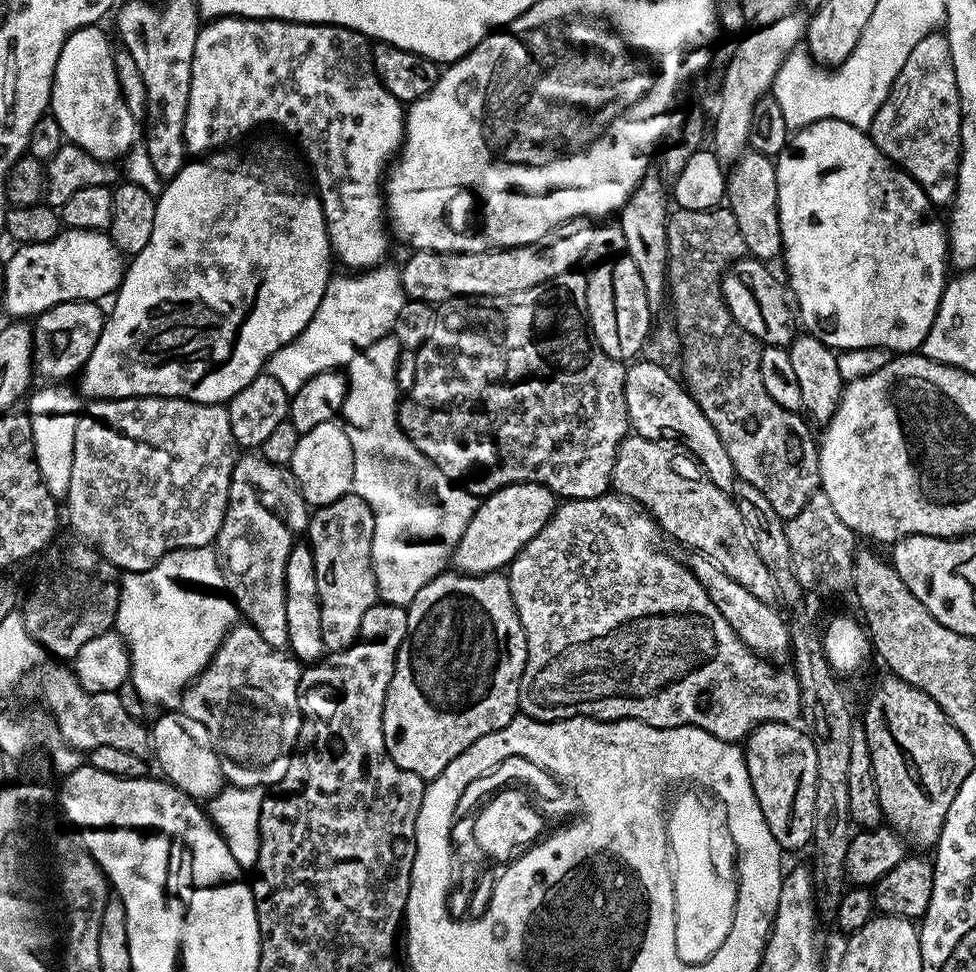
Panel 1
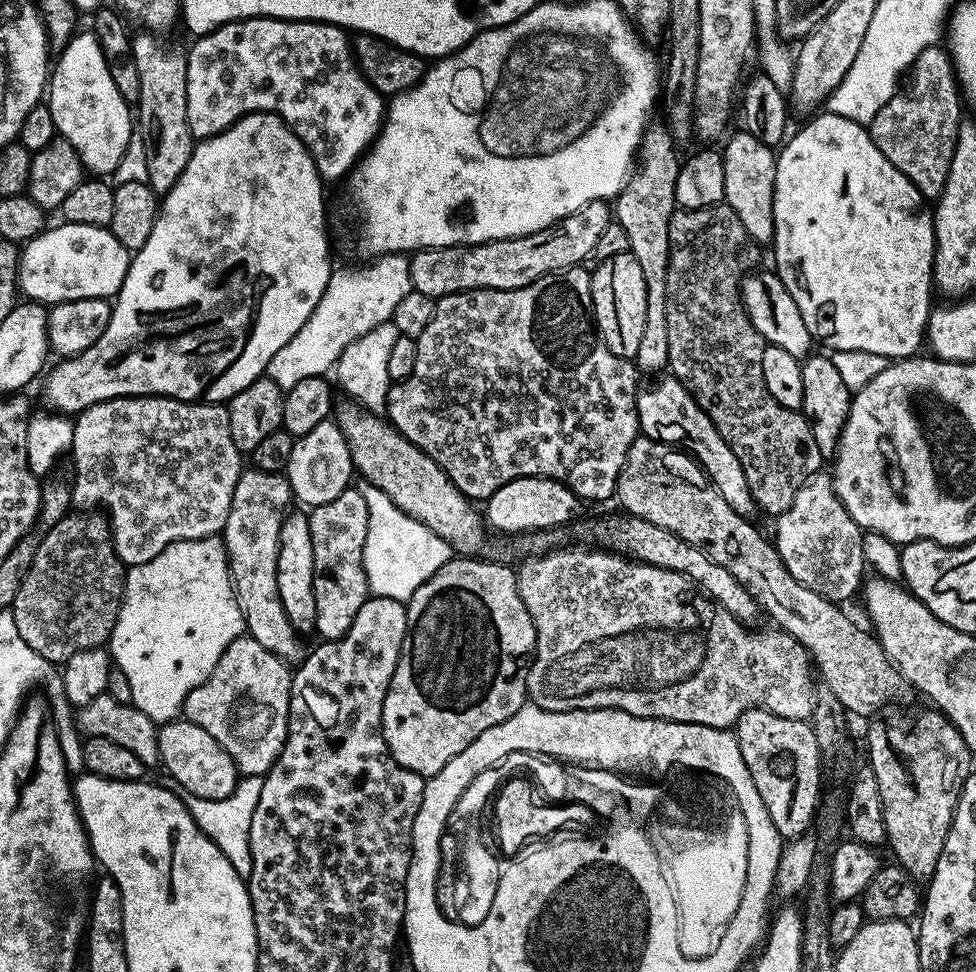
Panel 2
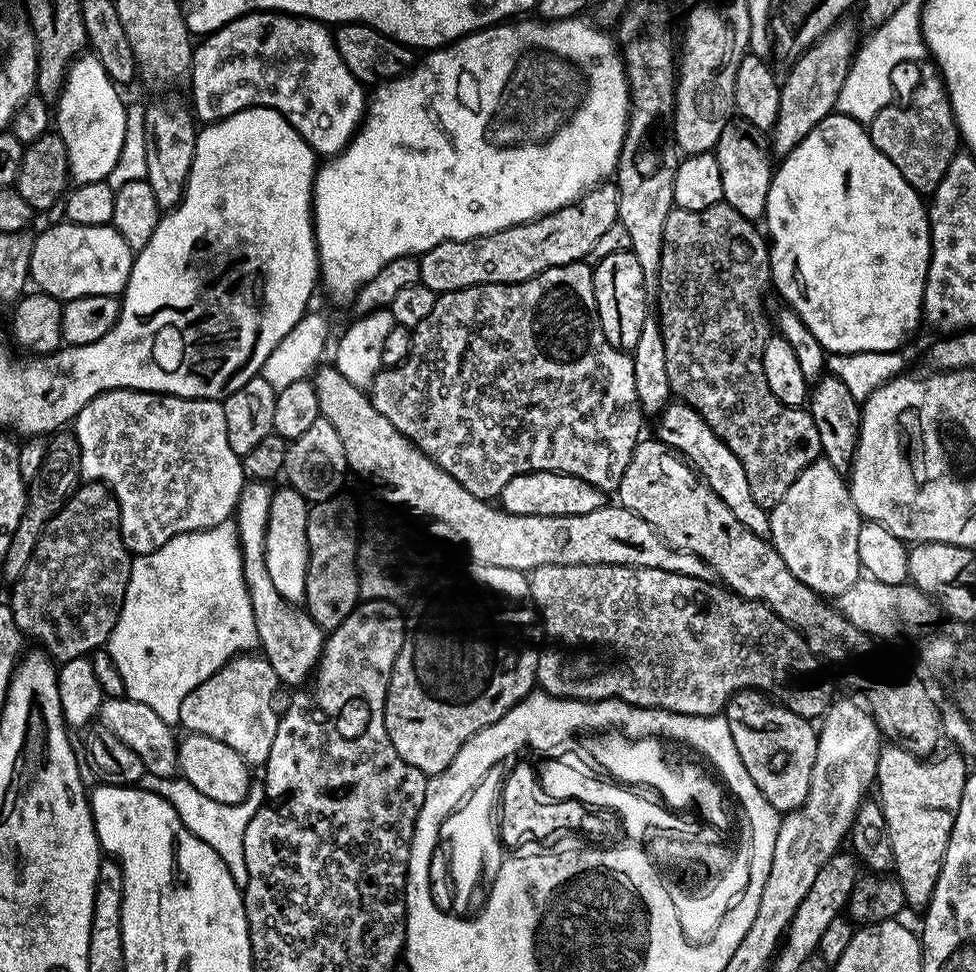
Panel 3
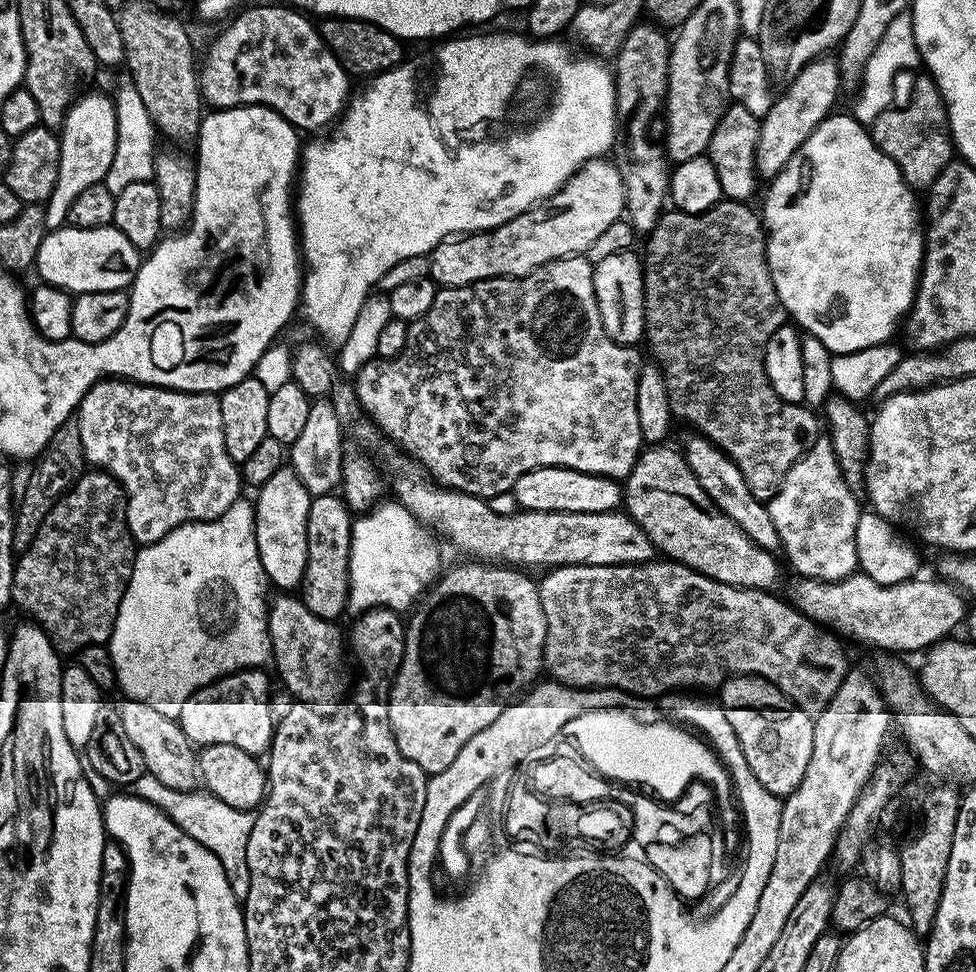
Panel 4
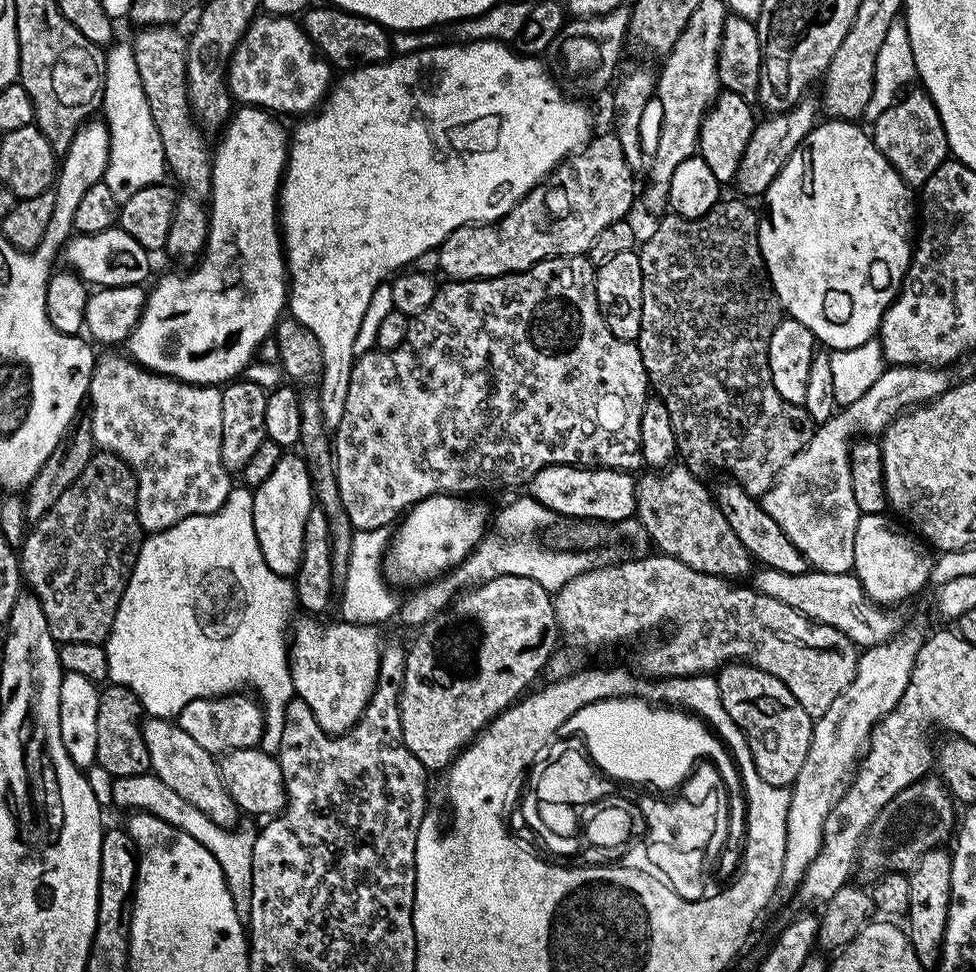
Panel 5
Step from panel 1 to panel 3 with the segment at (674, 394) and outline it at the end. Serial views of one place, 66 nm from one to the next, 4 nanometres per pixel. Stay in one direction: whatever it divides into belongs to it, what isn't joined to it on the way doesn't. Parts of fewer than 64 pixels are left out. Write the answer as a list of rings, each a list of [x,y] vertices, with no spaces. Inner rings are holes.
[[[669,402],[655,424],[655,439],[668,445],[673,452],[688,461],[708,488],[714,490],[714,494],[718,494],[718,498],[722,498],[726,506],[730,506],[730,514],[734,514],[734,518],[738,518],[738,522],[742,522],[746,530],[763,537],[769,535],[769,509],[754,502],[754,494],[750,494],[750,482],[746,478],[746,470],[742,470],[742,462],[738,462],[734,450],[730,450],[730,446],[726,446],[716,437],[714,430],[710,430],[707,422],[689,404]]]

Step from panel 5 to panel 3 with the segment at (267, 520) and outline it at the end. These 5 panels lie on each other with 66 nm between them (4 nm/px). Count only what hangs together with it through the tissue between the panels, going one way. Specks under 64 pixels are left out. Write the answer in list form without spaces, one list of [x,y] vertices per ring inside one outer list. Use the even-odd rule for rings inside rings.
[[[291,486],[277,487],[270,502],[270,518],[266,522],[266,570],[270,570],[270,579],[278,594],[288,604],[303,605],[306,594],[306,570],[308,569],[308,543],[306,542],[306,518],[310,507],[301,492]]]

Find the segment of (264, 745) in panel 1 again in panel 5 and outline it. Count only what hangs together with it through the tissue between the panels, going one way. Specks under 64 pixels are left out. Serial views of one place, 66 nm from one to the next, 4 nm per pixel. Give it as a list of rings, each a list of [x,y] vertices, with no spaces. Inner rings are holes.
[[[248,694],[202,696],[190,702],[180,711],[178,717],[180,728],[186,730],[186,734],[190,734],[194,742],[198,742],[198,746],[213,754],[257,747],[264,733],[264,710],[251,695],[250,697],[244,695]]]

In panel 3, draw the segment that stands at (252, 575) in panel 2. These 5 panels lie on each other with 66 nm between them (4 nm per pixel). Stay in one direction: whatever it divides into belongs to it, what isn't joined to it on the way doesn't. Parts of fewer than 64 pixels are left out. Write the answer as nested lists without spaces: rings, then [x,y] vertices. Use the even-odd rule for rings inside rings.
[[[268,482],[245,483],[236,503],[234,523],[240,539],[250,606],[254,610],[254,626],[258,626],[258,648],[270,666],[274,666],[274,674],[281,685],[288,686],[300,684],[315,673],[324,652],[326,633],[308,617],[303,607],[284,601],[270,579],[270,570],[266,570],[266,522],[270,518],[273,491],[273,485]]]

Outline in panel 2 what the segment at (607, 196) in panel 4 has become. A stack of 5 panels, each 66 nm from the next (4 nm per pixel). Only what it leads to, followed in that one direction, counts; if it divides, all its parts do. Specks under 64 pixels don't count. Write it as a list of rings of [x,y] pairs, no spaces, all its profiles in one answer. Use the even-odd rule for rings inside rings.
[[[595,200],[574,214],[557,220],[549,228],[534,234],[485,244],[455,244],[453,248],[424,248],[411,257],[410,274],[415,291],[433,298],[455,292],[473,292],[475,288],[514,290],[551,272],[575,268],[594,250],[594,242],[610,222],[610,208],[605,201]]]

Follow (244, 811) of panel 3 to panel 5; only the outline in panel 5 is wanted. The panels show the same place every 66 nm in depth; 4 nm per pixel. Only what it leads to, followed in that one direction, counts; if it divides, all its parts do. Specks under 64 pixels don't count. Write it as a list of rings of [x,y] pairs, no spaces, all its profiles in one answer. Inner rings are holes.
[[[153,773],[142,775],[117,776],[110,783],[110,798],[120,808],[131,811],[145,811],[162,818],[168,824],[190,834],[195,841],[202,842],[215,856],[226,878],[234,910],[240,921],[245,924],[250,918],[250,903],[253,898],[253,850],[257,827],[241,823],[231,829],[218,826],[204,811],[198,810],[190,802],[179,797]]]

